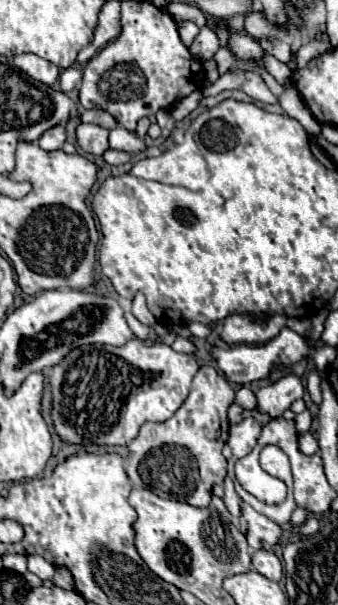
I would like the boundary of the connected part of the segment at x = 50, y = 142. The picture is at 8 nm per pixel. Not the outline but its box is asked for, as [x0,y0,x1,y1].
[38,125,66,151]

